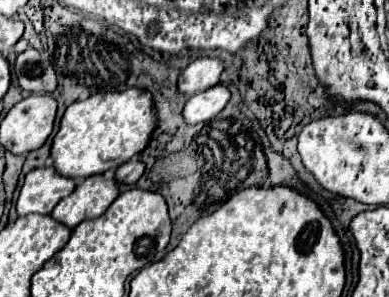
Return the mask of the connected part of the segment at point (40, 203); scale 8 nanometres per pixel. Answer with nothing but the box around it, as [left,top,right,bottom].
[17,166,75,214]

